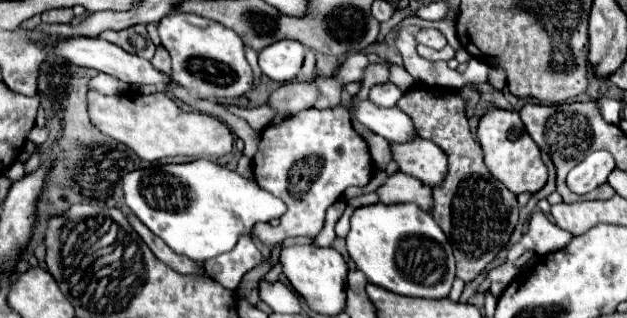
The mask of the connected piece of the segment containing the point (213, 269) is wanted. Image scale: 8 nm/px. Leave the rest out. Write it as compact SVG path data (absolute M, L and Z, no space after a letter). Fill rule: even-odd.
M245 234L243 238L239 238L237 246L231 252L221 254L219 258L207 260L203 266L205 266L205 272L215 282L219 282L221 286L225 286L229 290L235 290L239 286L243 274L249 272L253 266L257 266L261 260L263 260L263 256L259 254L251 236Z

